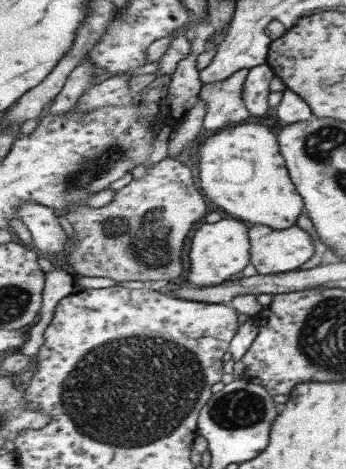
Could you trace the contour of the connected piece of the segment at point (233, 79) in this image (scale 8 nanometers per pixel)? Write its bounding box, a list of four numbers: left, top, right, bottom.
[200,69,250,132]

